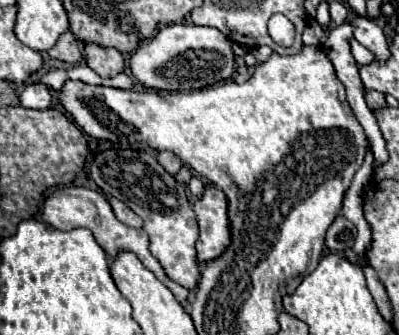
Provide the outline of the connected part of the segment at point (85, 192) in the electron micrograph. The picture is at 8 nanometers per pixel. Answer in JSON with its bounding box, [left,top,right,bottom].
[43,186,189,304]

